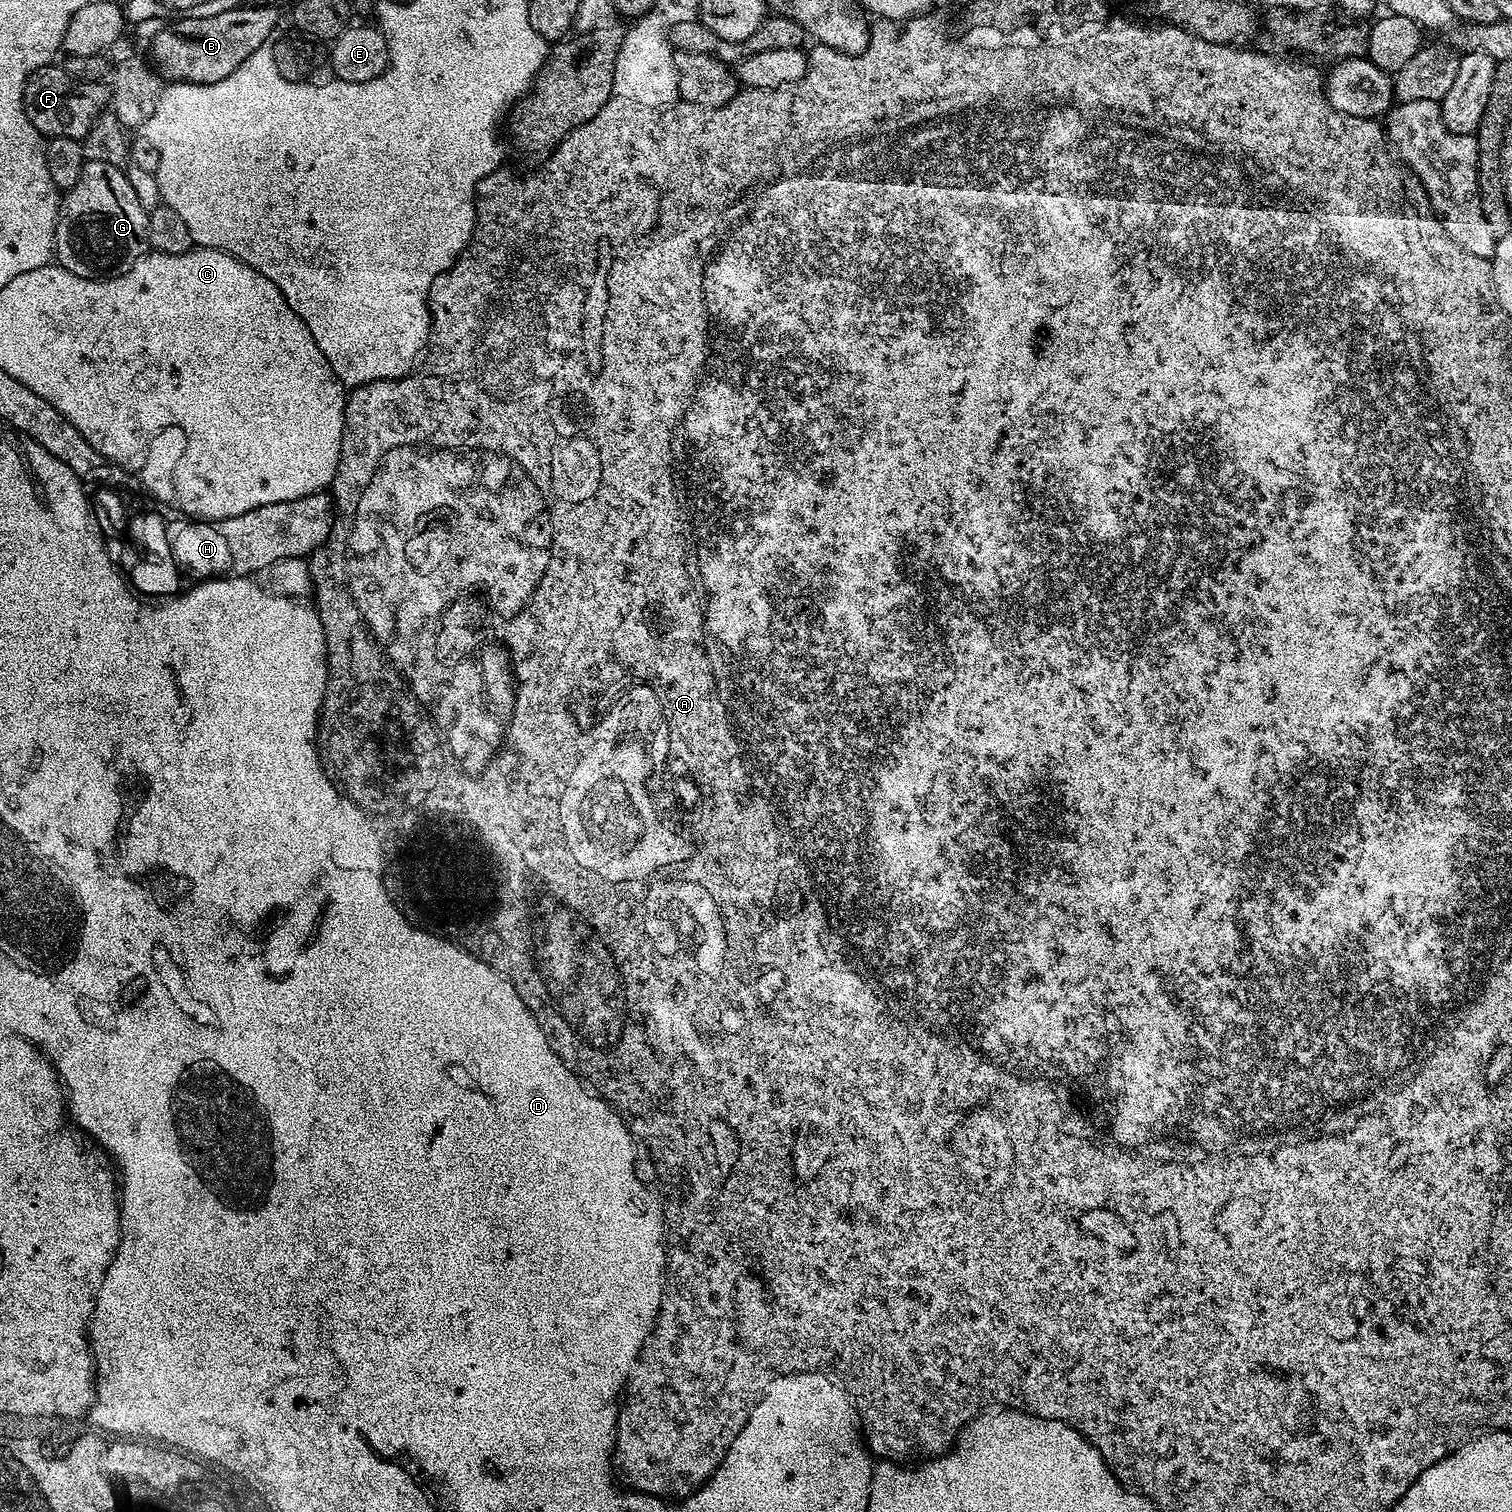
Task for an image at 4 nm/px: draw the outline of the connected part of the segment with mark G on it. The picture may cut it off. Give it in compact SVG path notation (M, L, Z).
M90 161L85 163L82 178L72 188L67 189L60 205L60 217L56 220L55 263L78 274L82 278L103 280L105 276L121 276L149 251L148 214L138 202L134 187L127 180L124 168L115 168L106 162Z

